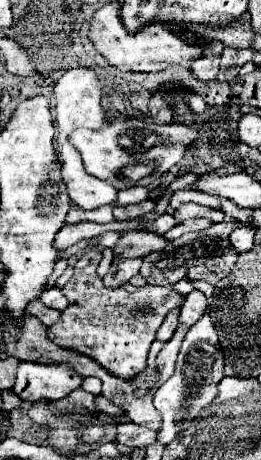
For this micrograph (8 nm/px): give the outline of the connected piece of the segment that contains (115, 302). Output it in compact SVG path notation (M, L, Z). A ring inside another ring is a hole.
M85 249L75 263L71 281L63 287L69 307L61 313L59 321L47 327L47 333L61 347L87 355L97 361L107 373L121 379L137 375L147 361L147 351L155 341L155 333L167 313L183 303L183 295L171 291L171 287L139 287L135 293L125 289L107 289L97 275L99 251Z

